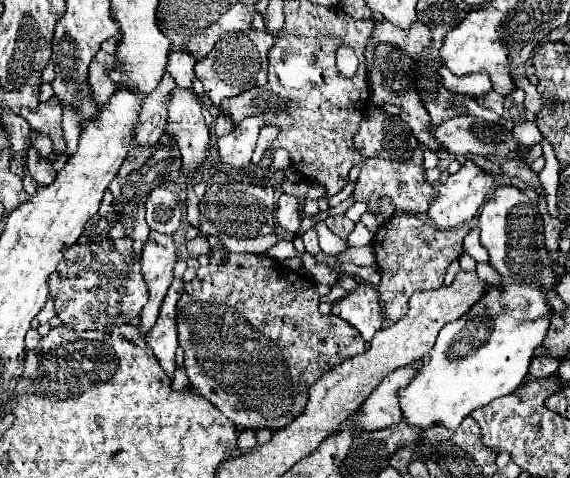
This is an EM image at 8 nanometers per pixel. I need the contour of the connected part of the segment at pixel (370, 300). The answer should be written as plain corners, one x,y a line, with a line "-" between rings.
360,283
356,291
346,293
346,297
332,303
332,313
356,327
364,341
372,341
374,333
382,327
384,313
378,293
368,283

